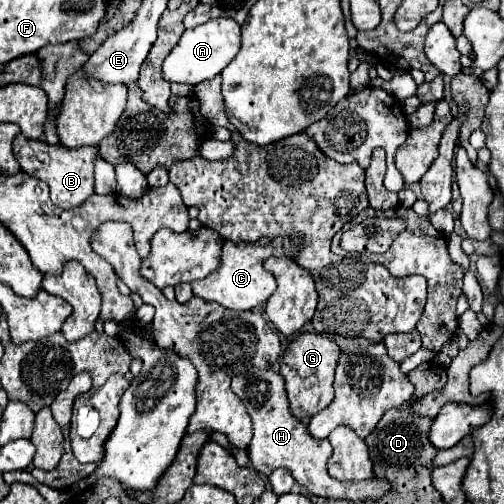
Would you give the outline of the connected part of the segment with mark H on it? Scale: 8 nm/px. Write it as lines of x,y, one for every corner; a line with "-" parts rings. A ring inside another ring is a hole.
252,369
246,373
240,373
232,379
232,391
238,393
238,397
244,401
248,415
252,419
254,437
248,445
248,457
252,467
262,473
270,475
274,469
284,467
290,471
290,475
300,483
306,491
318,495
318,497
330,497
330,499
348,499
348,501
376,501
388,495
390,481
372,477
364,481
336,481
328,473
328,461
332,457
332,445
328,439
314,439
308,433
308,427
296,419
288,407
286,391
284,391
284,379
280,373
274,373
272,369
-
256,407
262,407
256,413

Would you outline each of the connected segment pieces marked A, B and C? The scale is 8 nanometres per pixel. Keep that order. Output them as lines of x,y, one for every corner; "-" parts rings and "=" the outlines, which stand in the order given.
232,17
210,19
194,29
186,29
178,45
170,51
170,55
162,65
164,79
168,79
170,83
176,81
186,85
198,85
206,79
214,79
232,61
232,57
236,57
236,53
240,51
240,43
242,43
242,31
=
18,135
14,141
14,153
22,171
48,183
52,203
60,209
72,209
94,193
94,163
98,159
96,147
70,151
62,145
48,145
42,139
28,139
24,135
=
258,239
256,243
224,243
222,247
222,267
216,273
210,273
206,279
194,281
192,291
194,295
202,297
204,301
214,301
220,303
228,309
244,311
244,309
254,309
268,301
268,297
274,293
274,277
264,269
264,259
270,255
270,241
268,239

